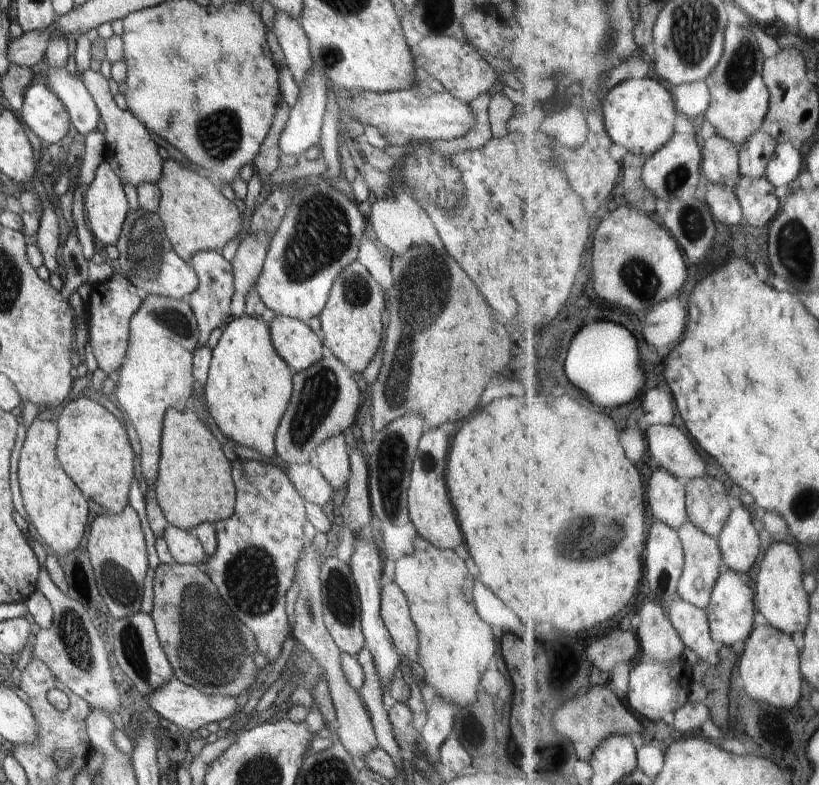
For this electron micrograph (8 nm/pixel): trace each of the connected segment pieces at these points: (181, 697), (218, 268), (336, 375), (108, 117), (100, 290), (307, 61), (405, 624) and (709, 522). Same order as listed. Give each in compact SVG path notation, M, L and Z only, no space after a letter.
M173 677L170 681L166 682L160 690L152 692L150 696L146 696L144 700L148 702L148 706L158 714L179 726L180 728L186 728L186 730L203 730L206 724L210 722L220 722L224 718L230 718L237 715L242 709L244 699L230 698L225 696L206 696L202 694L196 688L186 686L183 682L180 682L176 677Z
M205 250L196 252L190 259L189 264L199 280L198 288L192 294L184 296L184 301L194 313L197 325L199 326L198 347L208 344L208 336L216 329L220 329L222 323L228 318L231 307L232 294L234 294L234 275L232 263L219 252Z
M326 347L318 362L302 372L293 373L292 386L288 408L277 428L275 451L283 465L308 464L310 454L317 446L355 424L360 388L355 376Z
M88 69L83 72L81 80L90 92L90 96L94 98L105 124L105 161L110 164L112 172L118 176L118 180L123 185L124 182L128 182L134 188L138 188L138 184L157 184L158 180L162 178L163 159L158 154L158 145L152 140L145 126L137 118L134 118L130 112L123 111L116 105L110 93L109 83L101 71L95 72Z
M115 273L105 281L91 285L92 292L88 299L87 321L90 322L89 338L97 366L107 375L114 376L126 354L129 341L129 322L142 304L136 287L122 274Z
M282 10L276 12L272 30L284 52L288 70L297 86L302 86L308 70L315 65L310 56L308 37L304 34L299 21Z
M395 581L384 582L380 606L382 620L399 654L418 653L418 631L414 626L406 596Z
M707 476L688 482L688 488L690 521L719 539L737 505L731 499L726 484Z

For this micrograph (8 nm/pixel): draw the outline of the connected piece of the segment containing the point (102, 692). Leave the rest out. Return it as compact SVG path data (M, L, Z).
M44 564L40 566L36 588L50 602L53 610L50 628L40 629L33 637L34 648L32 656L38 656L46 666L50 667L52 674L68 686L76 696L86 701L89 708L98 708L106 714L120 710L120 700L113 681L110 662L106 650L106 640L103 640L92 622L88 609L80 602L64 594L50 580Z

